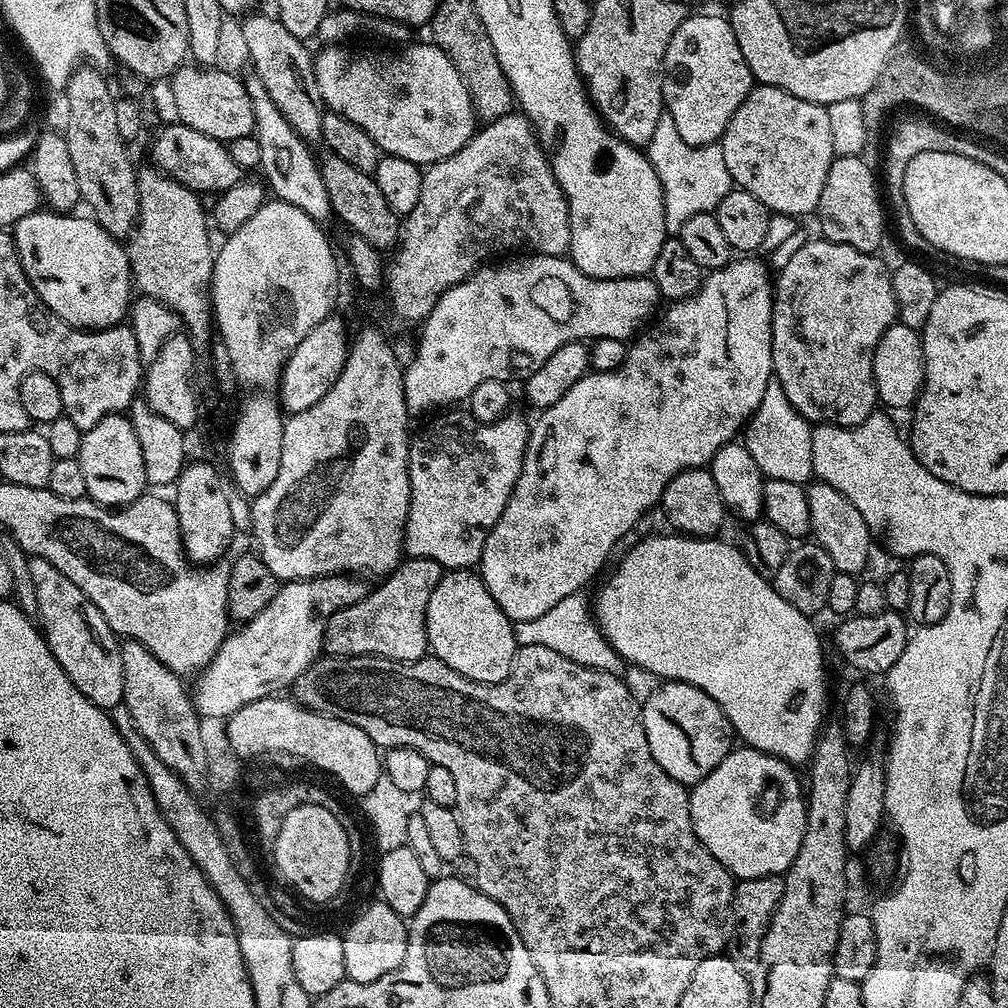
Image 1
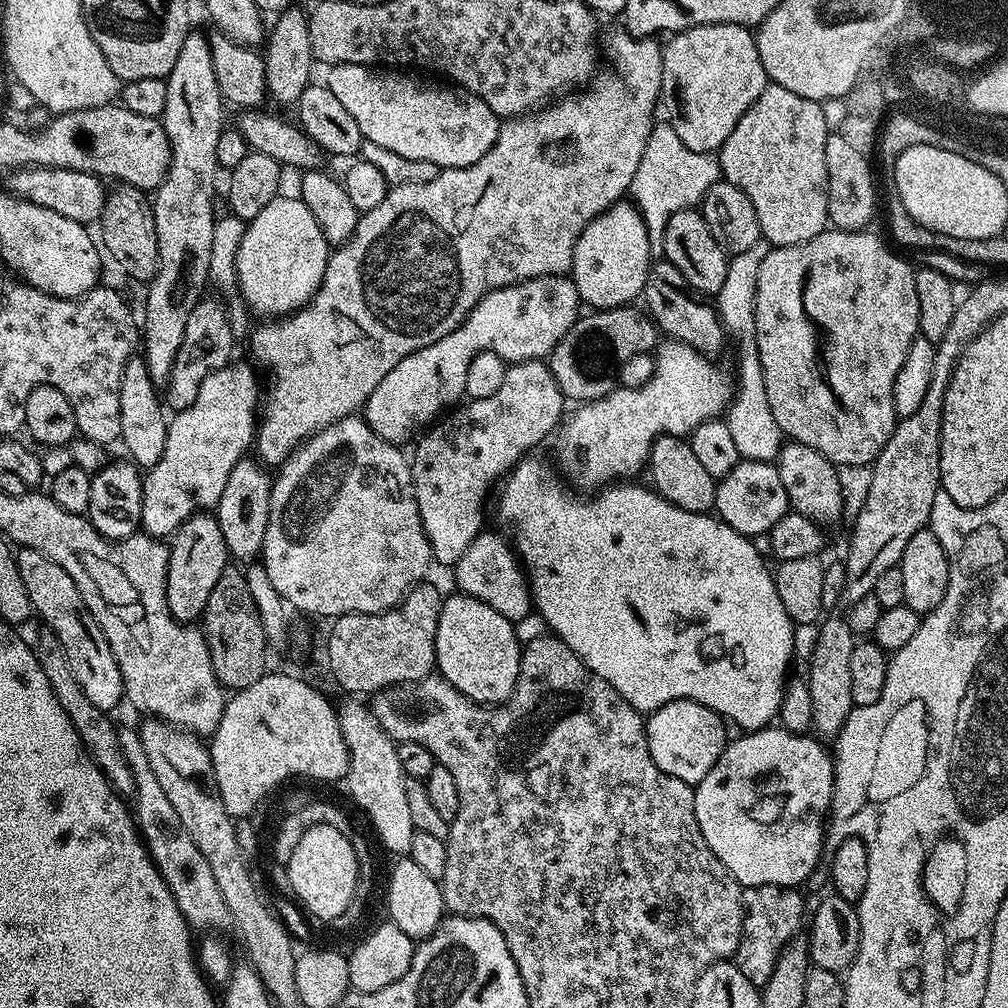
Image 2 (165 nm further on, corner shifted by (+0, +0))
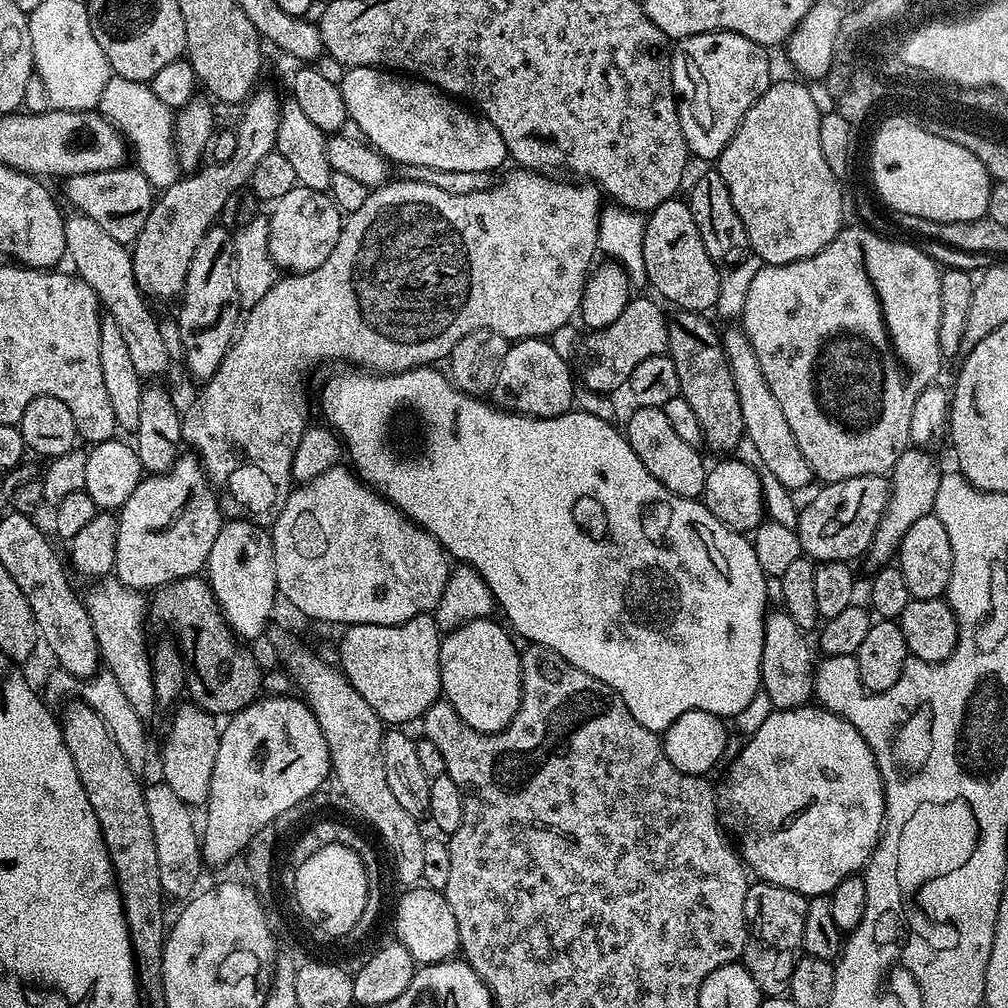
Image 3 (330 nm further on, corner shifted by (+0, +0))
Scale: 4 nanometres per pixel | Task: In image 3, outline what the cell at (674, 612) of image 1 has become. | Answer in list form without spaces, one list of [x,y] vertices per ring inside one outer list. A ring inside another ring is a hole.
[[[432,366],[411,368],[405,372],[391,374],[377,374],[371,370],[344,370],[348,372],[340,372],[337,376],[332,376],[325,382],[324,389],[320,392],[320,408],[324,411],[325,418],[328,419],[326,421],[327,427],[342,437],[346,456],[352,459],[350,464],[356,475],[365,484],[375,488],[384,499],[392,503],[397,510],[403,512],[409,520],[413,520],[418,527],[425,528],[444,547],[445,553],[453,561],[473,568],[486,582],[486,586],[490,586],[492,597],[496,600],[499,611],[504,611],[505,618],[503,617],[503,619],[507,621],[511,628],[518,630],[518,634],[522,634],[522,638],[526,638],[529,644],[541,644],[544,648],[554,650],[559,656],[566,658],[566,662],[578,666],[578,670],[586,670],[586,674],[590,674],[590,678],[598,678],[606,686],[613,688],[622,698],[622,702],[626,702],[630,714],[634,714],[636,721],[642,726],[646,726],[646,730],[663,734],[667,732],[668,727],[678,717],[690,710],[702,710],[721,718],[736,717],[738,710],[743,710],[750,703],[750,698],[754,698],[754,694],[761,691],[760,671],[762,670],[763,626],[765,615],[770,608],[770,605],[768,605],[768,584],[770,584],[770,580],[769,577],[764,575],[762,567],[758,564],[758,557],[755,554],[751,539],[745,533],[731,532],[726,525],[718,522],[718,518],[714,518],[714,514],[710,514],[710,510],[699,499],[682,498],[681,496],[675,496],[673,492],[668,492],[666,486],[662,486],[662,482],[658,482],[658,478],[654,478],[650,474],[650,470],[646,470],[646,466],[642,466],[642,458],[638,458],[638,454],[634,454],[627,435],[621,429],[619,432],[618,429],[612,428],[616,426],[613,426],[609,421],[602,418],[594,418],[594,414],[586,414],[579,410],[573,410],[554,418],[521,416],[519,412],[505,412],[493,406],[487,399],[467,396],[466,393],[453,385],[451,379],[445,373],[443,376],[442,373],[435,372],[436,370]]]

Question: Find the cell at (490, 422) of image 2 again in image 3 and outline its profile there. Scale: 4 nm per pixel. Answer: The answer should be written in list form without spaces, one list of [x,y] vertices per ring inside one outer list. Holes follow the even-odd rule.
[[[547,339],[518,340],[509,347],[506,358],[502,358],[502,366],[498,370],[498,378],[494,382],[490,396],[495,407],[505,412],[519,412],[521,416],[554,418],[573,411],[574,372],[569,361],[564,360],[562,354],[558,354],[558,350],[554,350],[554,346]]]

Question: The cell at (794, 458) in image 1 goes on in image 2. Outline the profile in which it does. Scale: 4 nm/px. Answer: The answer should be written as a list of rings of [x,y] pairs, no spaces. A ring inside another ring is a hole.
[[[761,240],[750,250],[732,256],[721,290],[716,294],[714,304],[725,331],[732,336],[738,348],[738,374],[736,391],[726,416],[730,434],[737,445],[740,456],[745,460],[775,461],[784,445],[784,435],[770,412],[770,402],[766,401],[766,386],[763,381],[761,359],[758,353],[756,298],[759,267],[769,253],[771,245]]]

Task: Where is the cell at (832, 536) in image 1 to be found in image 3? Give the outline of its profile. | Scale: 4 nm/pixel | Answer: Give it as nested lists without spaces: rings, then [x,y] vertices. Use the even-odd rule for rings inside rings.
[[[736,327],[723,329],[722,339],[724,341],[724,353],[734,378],[734,390],[738,394],[738,406],[742,406],[744,434],[750,442],[754,442],[755,449],[762,457],[760,468],[774,474],[774,478],[778,478],[778,482],[782,482],[782,486],[786,486],[790,490],[804,488],[808,483],[813,483],[814,477],[810,462],[806,462],[806,458],[802,458],[802,450],[798,450],[798,446],[794,442],[794,434],[790,431],[786,417],[782,415],[782,409],[778,407],[774,394],[770,394],[770,386],[766,386],[766,378],[762,374],[762,366],[758,366],[758,354],[754,354],[754,346],[750,346],[750,338],[739,327]]]

